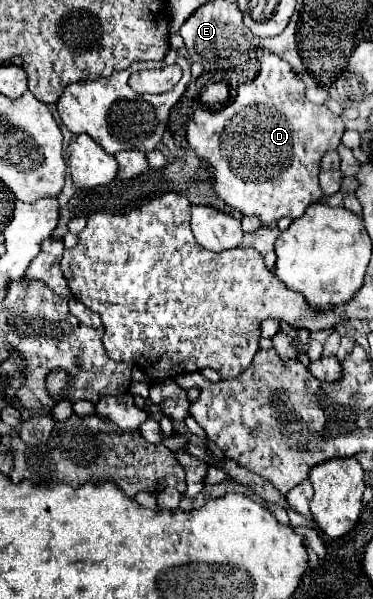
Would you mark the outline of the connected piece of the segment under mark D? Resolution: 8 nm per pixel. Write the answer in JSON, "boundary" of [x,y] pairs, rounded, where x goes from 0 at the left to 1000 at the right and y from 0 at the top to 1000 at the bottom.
{"boundary":[[[692,80],[686,93],[697,104],[697,120],[686,124],[686,130],[649,140],[633,164],[611,177],[595,177],[590,184],[520,184],[515,204],[504,204],[499,227],[509,247],[574,287],[574,317],[611,344],[643,351],[654,361],[692,361],[702,374],[745,371],[761,361],[794,367],[836,337],[853,337],[869,327],[853,307],[858,267],[879,250],[901,250],[901,244],[912,240],[922,204],[874,177],[853,177],[820,167],[820,144],[767,100],[713,80]]]}

